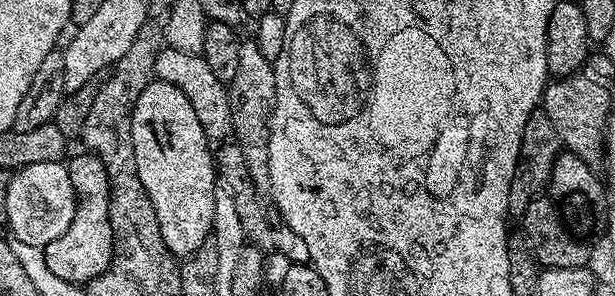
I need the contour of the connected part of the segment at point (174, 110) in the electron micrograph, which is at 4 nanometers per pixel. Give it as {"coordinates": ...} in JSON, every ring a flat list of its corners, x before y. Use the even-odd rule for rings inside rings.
{"coordinates":[[152,80,137,96,137,104,131,117,133,132,133,156,137,160,137,176,141,176,141,184,145,192,149,192,149,200,153,204,153,212,157,212,157,224,161,228,161,240,165,240,165,248,174,254,176,259,188,258,201,244,212,237,213,200,217,185,215,159,209,139,201,128,201,120,197,120,197,112,193,112,193,104,189,104,189,96,181,92,173,84,165,84]]}

